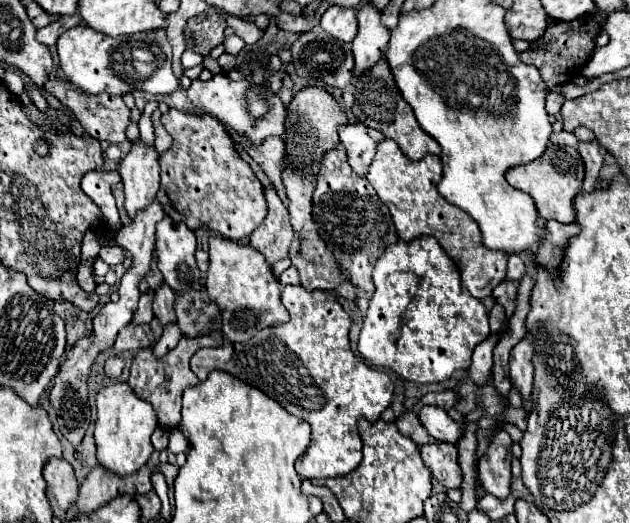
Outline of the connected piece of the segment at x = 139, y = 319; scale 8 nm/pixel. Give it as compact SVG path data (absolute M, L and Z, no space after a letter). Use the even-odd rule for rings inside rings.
M148 289L146 293L140 293L140 303L138 303L138 309L136 309L134 319L132 319L134 323L150 323L154 319L154 315L152 315L154 295L156 295L154 289Z

